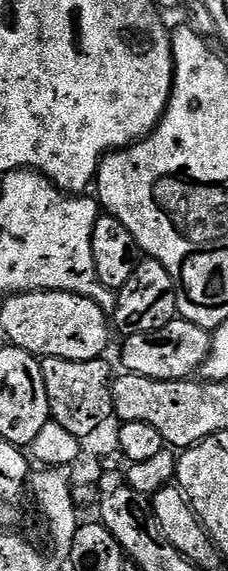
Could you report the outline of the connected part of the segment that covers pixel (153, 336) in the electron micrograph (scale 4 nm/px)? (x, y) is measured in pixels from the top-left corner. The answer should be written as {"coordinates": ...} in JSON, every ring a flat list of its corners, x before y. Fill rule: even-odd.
{"coordinates":[[178,316,165,324,165,328,157,328,157,332,128,334,122,339,122,369,129,374,162,382,182,382,190,379,202,371,203,361,211,351,211,335,212,331]]}

